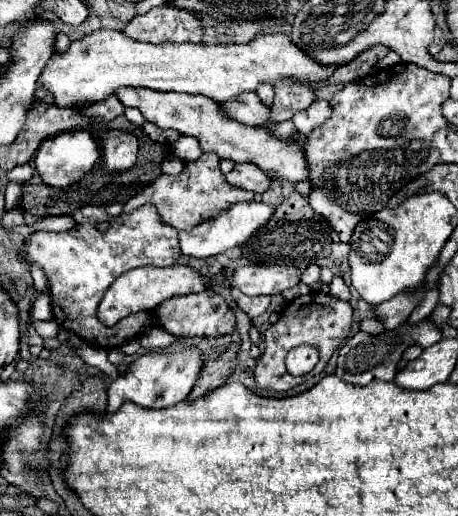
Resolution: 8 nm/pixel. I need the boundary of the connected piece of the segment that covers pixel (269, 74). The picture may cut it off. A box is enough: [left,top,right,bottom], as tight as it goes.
[37,30,333,108]

